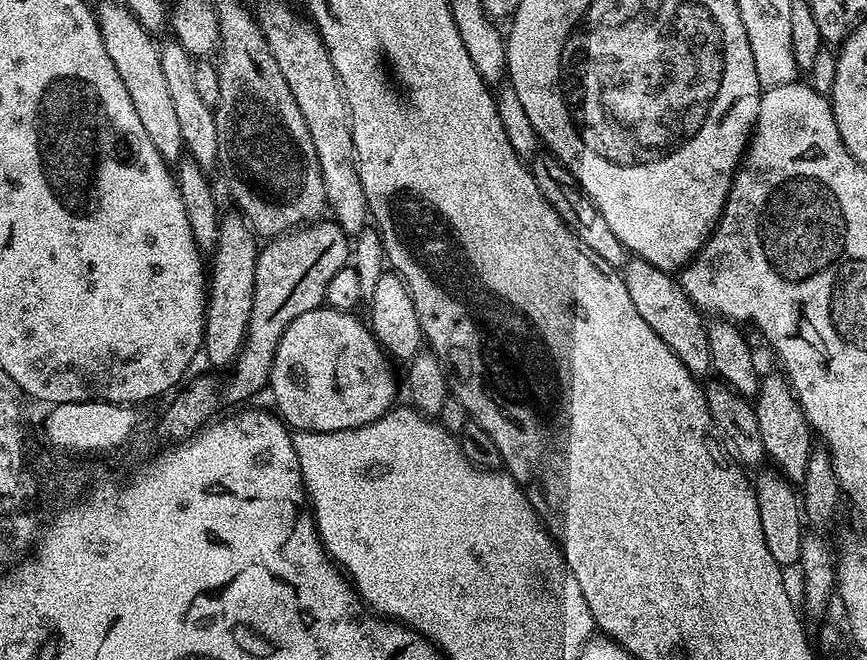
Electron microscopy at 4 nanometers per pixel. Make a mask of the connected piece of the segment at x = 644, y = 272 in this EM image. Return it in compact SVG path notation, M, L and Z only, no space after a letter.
M639 258L631 260L623 267L622 275L630 300L637 307L642 320L654 330L693 376L703 378L707 372L711 373L712 351L708 345L710 333L704 328L704 318L700 310L694 308L688 296L681 290L679 281L668 277L671 275L665 269L656 268Z

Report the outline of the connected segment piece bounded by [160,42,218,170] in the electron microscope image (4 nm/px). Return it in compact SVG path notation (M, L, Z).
M169 42L168 45L165 43L160 49L160 57L162 58L162 71L164 71L166 82L168 83L170 99L178 117L178 126L182 129L184 151L203 170L210 170L212 167L215 169L218 164L218 126L216 125L216 114L214 108L207 105L206 102L202 102L202 97L198 94L197 79L195 77L198 73L198 67L196 67L197 61L192 53L188 52L181 44L175 42Z

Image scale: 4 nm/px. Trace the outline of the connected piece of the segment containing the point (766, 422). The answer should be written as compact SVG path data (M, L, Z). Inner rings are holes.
M761 381L760 389L754 397L753 408L758 418L762 444L767 461L790 482L800 482L805 476L809 456L812 451L812 431L807 425L804 412L796 401L795 393L787 381Z

